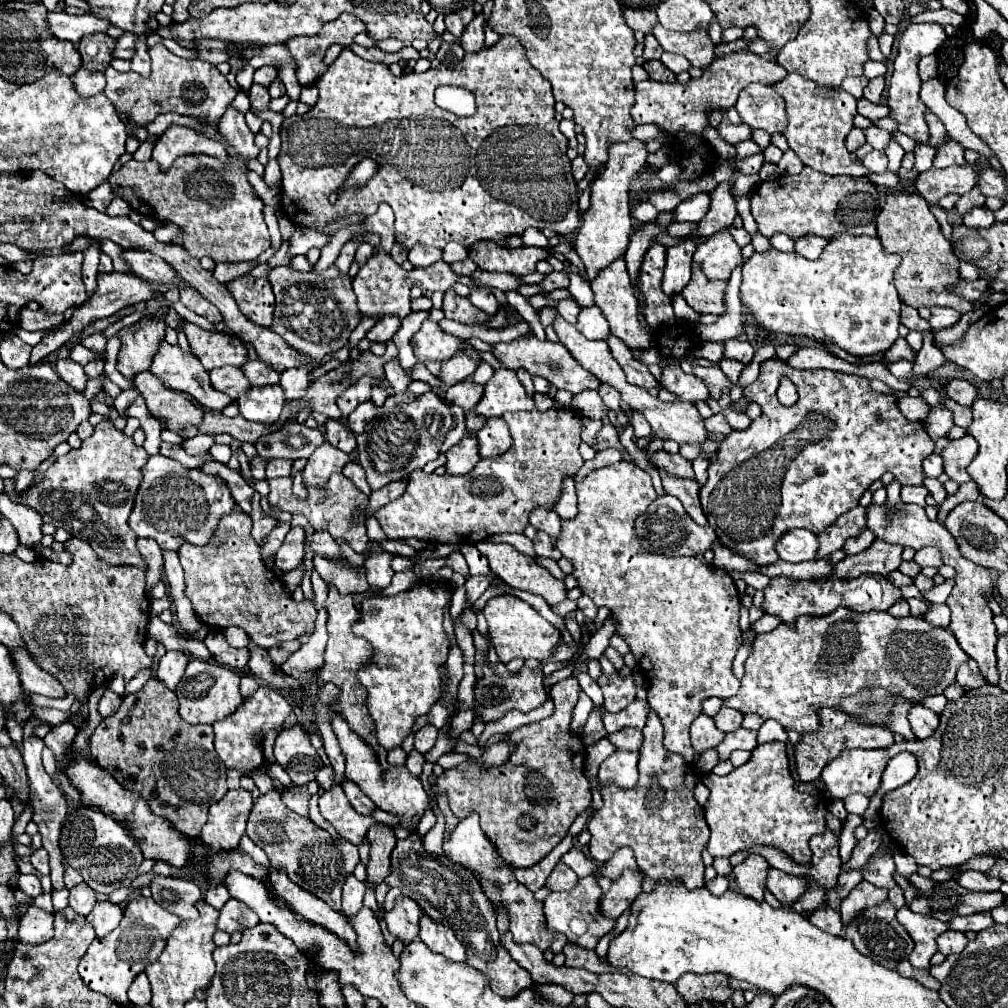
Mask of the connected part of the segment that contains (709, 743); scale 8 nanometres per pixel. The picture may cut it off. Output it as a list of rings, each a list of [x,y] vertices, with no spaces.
[[[699,715],[691,725],[691,743],[697,753],[713,749],[715,745],[719,745],[723,741],[723,737],[725,737],[725,733],[721,733],[715,727],[713,719],[707,715]]]

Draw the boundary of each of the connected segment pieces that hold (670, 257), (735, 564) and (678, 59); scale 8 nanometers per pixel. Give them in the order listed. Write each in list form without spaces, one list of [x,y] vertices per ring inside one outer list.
[[[683,241],[675,247],[667,249],[667,267],[663,277],[663,293],[673,299],[673,295],[681,293],[691,279],[691,259],[695,253],[695,245],[691,241]]]
[[[715,543],[715,547],[711,547],[711,549],[715,553],[715,561],[713,563],[717,567],[725,569],[727,573],[731,573],[731,571],[753,571],[755,569],[755,565],[749,559],[733,553],[731,549],[723,547],[721,543]]]
[[[663,53],[661,61],[663,61],[663,65],[665,65],[667,69],[671,69],[675,75],[679,75],[681,71],[687,71],[687,69],[689,69],[689,63],[687,63],[687,59],[683,59],[683,55]]]

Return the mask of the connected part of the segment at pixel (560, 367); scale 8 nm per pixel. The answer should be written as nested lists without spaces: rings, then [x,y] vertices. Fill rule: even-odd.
[[[517,337],[511,343],[495,343],[493,351],[491,351],[501,365],[505,365],[511,371],[517,369],[525,369],[529,375],[539,375],[543,379],[547,379],[551,385],[555,385],[557,389],[565,389],[571,391],[573,395],[585,391],[585,389],[599,389],[599,379],[595,375],[591,375],[589,371],[585,371],[579,361],[575,361],[571,357],[571,353],[561,345],[561,343],[551,343],[551,341],[539,341],[537,337]]]

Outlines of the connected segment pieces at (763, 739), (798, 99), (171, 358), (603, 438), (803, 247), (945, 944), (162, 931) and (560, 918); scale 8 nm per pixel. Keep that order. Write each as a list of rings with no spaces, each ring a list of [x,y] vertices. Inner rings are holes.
[[[765,721],[757,733],[757,743],[769,743],[769,741],[781,741],[787,743],[787,733],[781,723],[777,721]]]
[[[789,73],[783,81],[775,85],[779,95],[787,103],[789,127],[785,137],[791,149],[799,155],[799,159],[821,173],[827,175],[849,175],[849,177],[869,177],[871,173],[863,165],[855,165],[851,153],[845,147],[845,135],[853,129],[853,117],[857,115],[857,99],[843,89],[817,89],[817,83],[801,77],[797,73]]]
[[[167,341],[161,343],[161,349],[151,365],[151,373],[161,377],[169,389],[183,391],[193,397],[205,409],[223,411],[235,401],[211,387],[209,373],[193,353],[183,353],[179,345],[169,345]]]
[[[610,423],[603,425],[597,435],[597,443],[593,445],[593,449],[595,449],[595,451],[603,451],[603,449],[607,448],[615,448],[621,451],[621,457],[623,457],[623,461],[635,463],[635,461],[633,461],[633,457],[627,453],[627,449],[621,445],[619,436]]]
[[[803,235],[801,239],[795,239],[795,253],[799,253],[805,259],[817,259],[827,245],[827,239],[817,235]]]
[[[949,931],[949,933],[943,933],[939,935],[937,939],[937,945],[939,945],[939,951],[943,955],[953,955],[953,953],[959,953],[965,949],[965,945],[969,943],[969,939],[963,935],[963,933],[955,933],[955,931]]]
[[[133,897],[125,909],[123,919],[117,925],[115,931],[111,931],[105,937],[97,937],[83,959],[79,961],[79,975],[97,993],[107,995],[121,1007],[129,1007],[127,989],[133,983],[133,979],[147,967],[147,963],[153,963],[161,951],[165,949],[165,941],[171,935],[171,931],[179,925],[179,917],[165,911],[161,905],[157,905],[151,897]]]
[[[595,877],[579,879],[577,887],[571,889],[571,891],[551,893],[545,899],[545,909],[543,909],[545,917],[547,917],[547,927],[551,931],[567,935],[567,939],[571,943],[575,943],[575,945],[581,945],[585,949],[595,949],[597,943],[599,943],[599,939],[615,929],[615,921],[605,919],[601,915],[601,907],[599,907],[601,895],[603,895],[603,891],[601,891],[601,887],[599,887],[599,883],[597,883]]]

